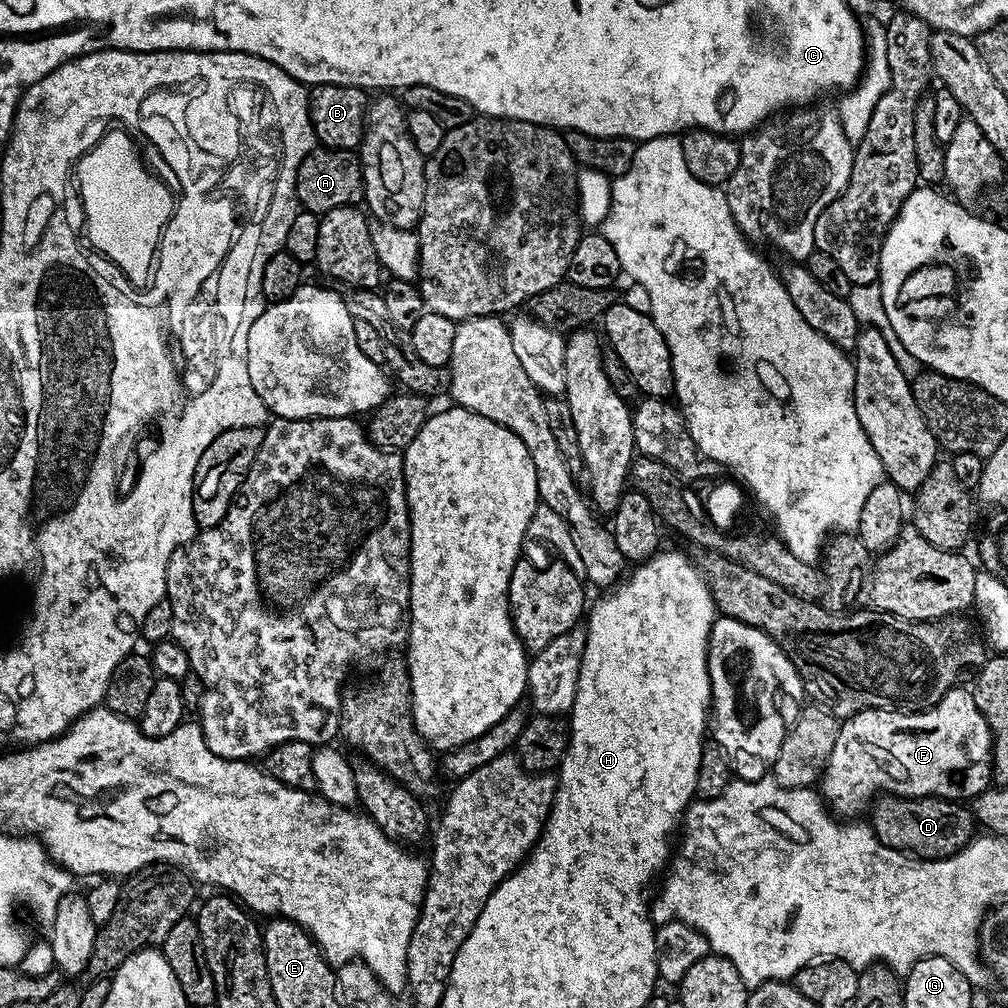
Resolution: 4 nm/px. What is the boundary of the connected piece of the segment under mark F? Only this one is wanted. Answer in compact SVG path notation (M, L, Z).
M957 686L949 688L935 708L922 712L871 708L847 717L840 725L834 750L824 767L824 775L818 781L818 791L825 805L837 817L860 818L883 792L897 796L943 796L945 800L968 802L988 789L993 776L990 726L978 710L971 691Z

